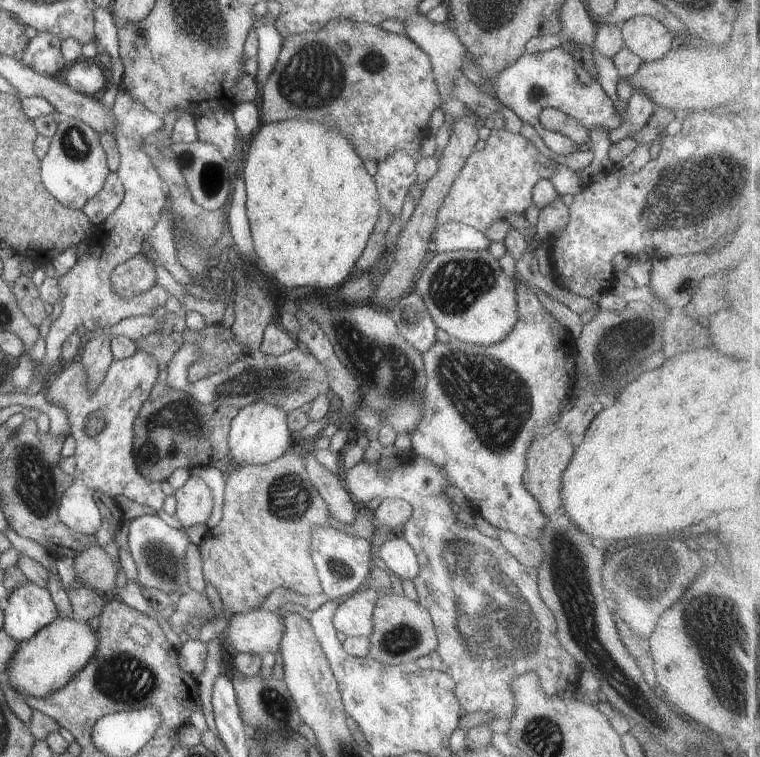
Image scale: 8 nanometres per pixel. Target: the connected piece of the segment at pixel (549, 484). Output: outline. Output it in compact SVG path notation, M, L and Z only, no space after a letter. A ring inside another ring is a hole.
M556 428L552 432L538 436L527 450L527 470L521 478L523 478L526 490L534 496L541 511L548 517L554 516L554 511L562 506L561 478L563 470L567 467L575 451L570 435L565 430Z

